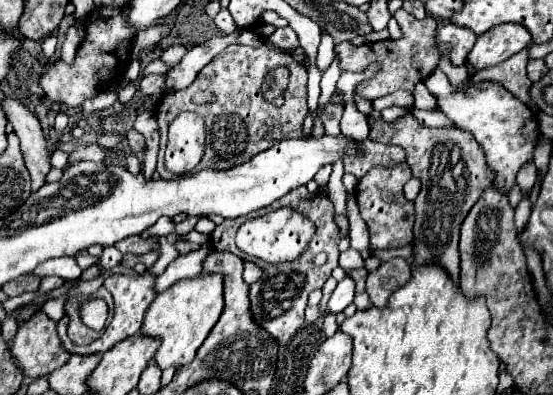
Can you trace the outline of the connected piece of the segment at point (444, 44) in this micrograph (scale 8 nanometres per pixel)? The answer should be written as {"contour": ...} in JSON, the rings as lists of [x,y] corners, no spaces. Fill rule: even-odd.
{"contour":[[[451,23],[441,25],[435,35],[441,57],[447,57],[453,65],[465,65],[465,57],[471,51],[475,39],[475,33],[467,33],[467,29],[455,29]]]}

